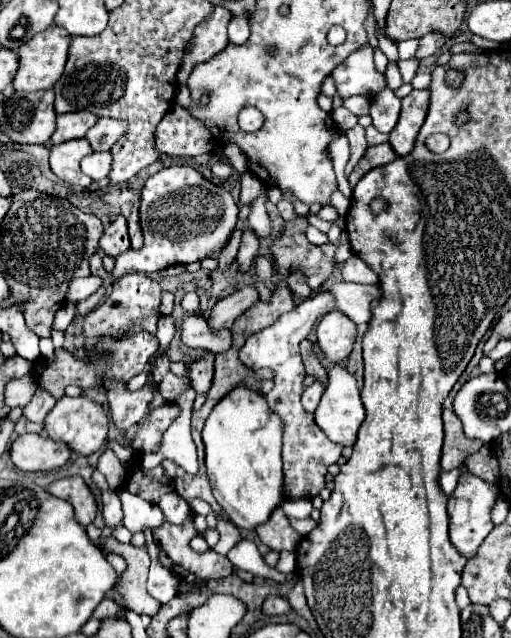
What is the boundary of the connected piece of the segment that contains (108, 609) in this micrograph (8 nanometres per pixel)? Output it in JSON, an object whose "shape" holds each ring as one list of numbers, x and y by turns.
{"shape":[[104,599,96,609,94,609,94,617,98,621,104,621,108,617,114,617,118,613,118,605,112,599]]}

